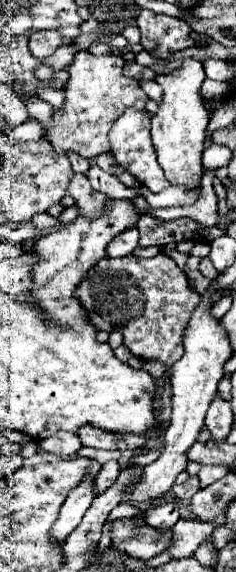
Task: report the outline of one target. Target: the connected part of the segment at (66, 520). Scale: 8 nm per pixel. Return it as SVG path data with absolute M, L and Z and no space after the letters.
M91 460L83 480L69 492L67 500L61 506L61 514L57 518L57 522L51 528L51 538L59 544L65 542L65 538L79 526L85 510L91 506L93 498L97 496L95 490L95 478L101 470L101 464L97 460Z

